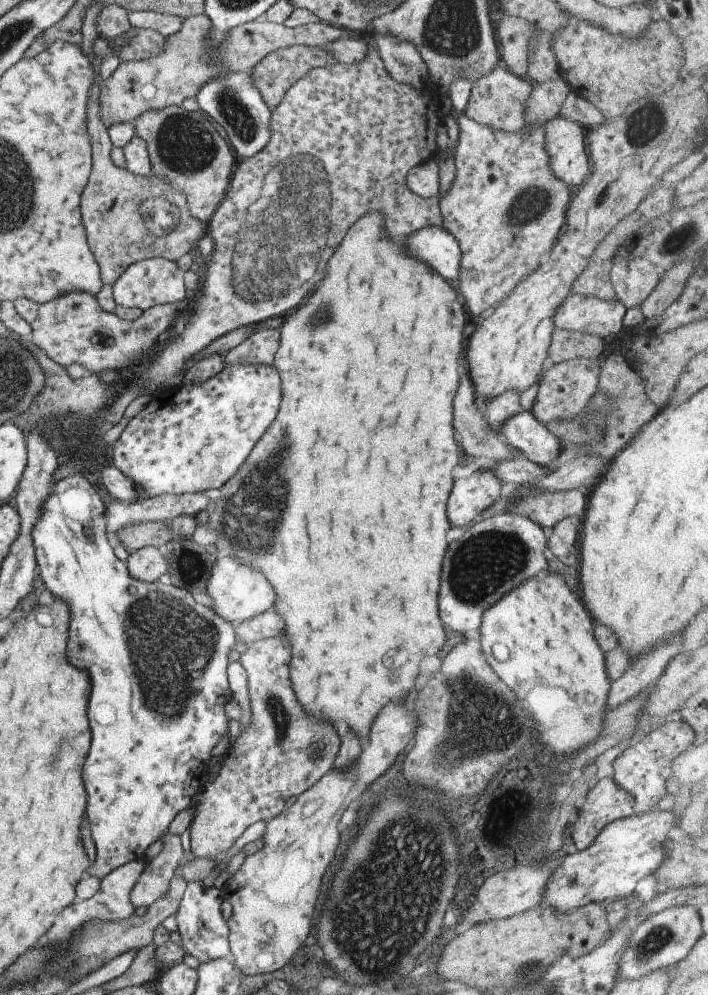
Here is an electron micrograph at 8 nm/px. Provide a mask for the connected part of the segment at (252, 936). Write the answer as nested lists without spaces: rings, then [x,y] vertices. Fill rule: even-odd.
[[[395,704],[385,706],[373,720],[369,736],[362,742],[362,751],[349,767],[343,771],[332,768],[313,786],[298,794],[289,808],[285,808],[277,816],[266,821],[266,829],[262,836],[263,848],[246,856],[235,873],[225,882],[225,886],[219,889],[222,898],[229,901],[232,908],[231,916],[226,920],[229,957],[240,974],[253,976],[285,968],[291,956],[303,944],[303,940],[311,930],[311,914],[313,914],[313,904],[317,900],[317,888],[321,876],[325,874],[337,850],[337,842],[339,842],[337,822],[340,822],[341,813],[353,800],[358,800],[367,785],[385,778],[397,752],[409,744],[417,723],[414,713],[405,716],[403,706],[395,706]]]

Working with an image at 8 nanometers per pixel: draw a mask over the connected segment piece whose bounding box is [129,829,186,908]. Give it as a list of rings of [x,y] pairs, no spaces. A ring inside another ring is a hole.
[[[165,830],[160,834],[161,850],[151,860],[145,861],[143,870],[129,893],[134,908],[147,908],[165,894],[169,881],[186,857],[181,849],[178,834]]]

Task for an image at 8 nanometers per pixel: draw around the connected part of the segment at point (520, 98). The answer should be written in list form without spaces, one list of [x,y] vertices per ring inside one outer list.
[[[500,64],[473,82],[463,113],[469,120],[494,131],[516,133],[524,126],[524,102],[528,99],[532,86],[527,77],[516,77]]]

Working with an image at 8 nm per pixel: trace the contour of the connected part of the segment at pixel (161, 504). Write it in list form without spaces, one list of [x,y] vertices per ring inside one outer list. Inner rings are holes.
[[[183,492],[178,495],[143,495],[133,503],[115,500],[104,511],[106,535],[132,524],[172,519],[179,515],[192,514],[199,517],[202,509],[211,500],[205,499],[201,492]]]

